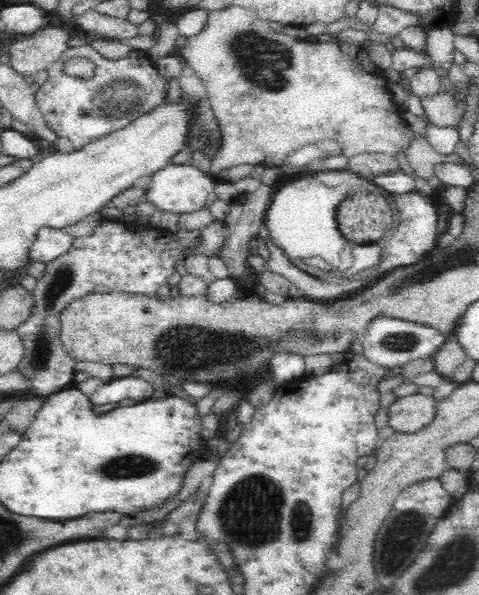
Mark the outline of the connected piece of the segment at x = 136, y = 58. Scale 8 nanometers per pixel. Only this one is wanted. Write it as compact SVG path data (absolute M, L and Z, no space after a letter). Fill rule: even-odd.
M91 43L76 48L68 47L58 60L47 68L48 79L35 93L35 101L40 112L59 136L68 138L73 150L100 138L108 132L118 130L130 120L138 118L166 96L168 78L162 77L147 52L131 49L128 54L112 59L102 54ZM70 58L88 58L92 61L92 74L67 74L64 62Z

